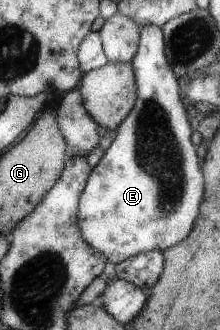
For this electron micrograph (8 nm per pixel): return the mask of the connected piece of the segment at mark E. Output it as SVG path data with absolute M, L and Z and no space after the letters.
M156 24L143 25L139 49L131 64L138 84L138 98L131 113L117 127L114 141L91 169L79 203L81 232L87 242L98 248L114 265L142 252L163 252L186 239L198 217L198 207L204 193L204 177L196 157L196 147L192 145L190 117L181 100L181 81L168 63L162 27Z

